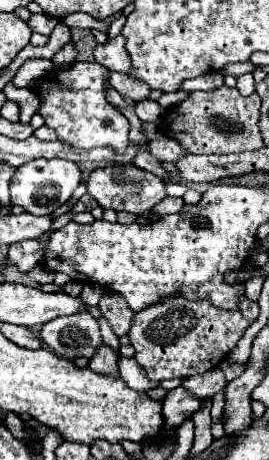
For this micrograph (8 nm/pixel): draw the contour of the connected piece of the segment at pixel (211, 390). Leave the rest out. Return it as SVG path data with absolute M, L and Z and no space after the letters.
M213 368L209 372L201 374L201 376L185 378L185 382L183 382L183 388L189 388L191 392L197 392L197 396L201 396L201 398L215 396L225 386L227 386L227 380L225 380L225 374L223 374L221 368Z

